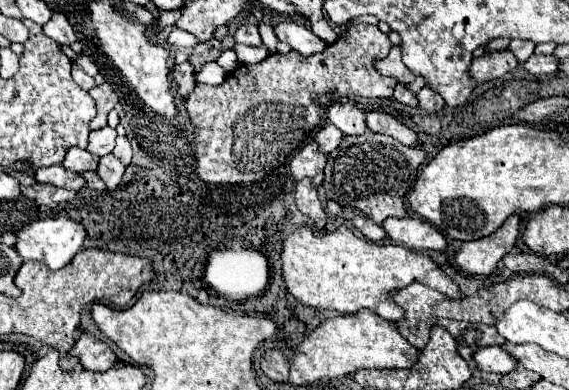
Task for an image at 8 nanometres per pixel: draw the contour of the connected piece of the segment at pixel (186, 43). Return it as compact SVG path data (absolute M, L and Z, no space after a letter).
M174 29L168 36L167 45L174 48L192 48L201 42L191 33L180 29Z

